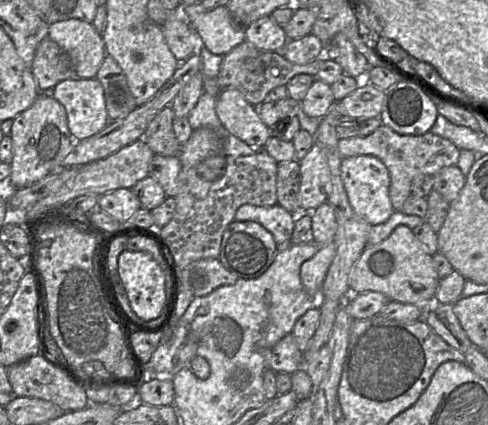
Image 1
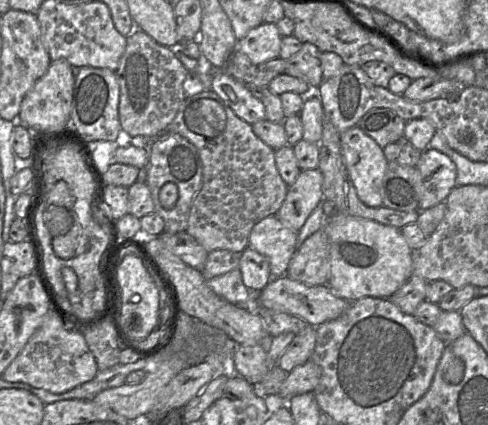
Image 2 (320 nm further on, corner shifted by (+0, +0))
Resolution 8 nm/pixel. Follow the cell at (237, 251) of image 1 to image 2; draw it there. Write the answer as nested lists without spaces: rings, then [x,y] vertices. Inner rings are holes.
[[[249,246],[241,252],[238,268],[252,293],[260,293],[272,279],[267,258]]]

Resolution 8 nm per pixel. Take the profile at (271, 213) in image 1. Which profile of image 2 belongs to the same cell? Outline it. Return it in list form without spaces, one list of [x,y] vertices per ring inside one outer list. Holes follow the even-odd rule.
[[[277,215],[256,223],[249,235],[249,247],[265,256],[272,278],[284,276],[297,250],[298,231],[283,223]]]

